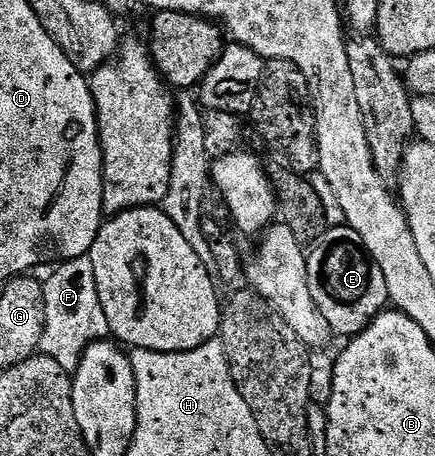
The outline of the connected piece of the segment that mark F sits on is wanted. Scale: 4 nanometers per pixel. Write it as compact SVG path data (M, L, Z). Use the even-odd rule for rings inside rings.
M89 255L73 258L60 262L58 267L47 279L42 282L44 299L44 325L43 333L40 335L38 352L53 361L58 362L59 367L67 372L74 372L81 363L86 348L93 343L102 342L110 336L109 326L104 304L101 304L98 297L98 287L95 285L94 269L96 262Z

